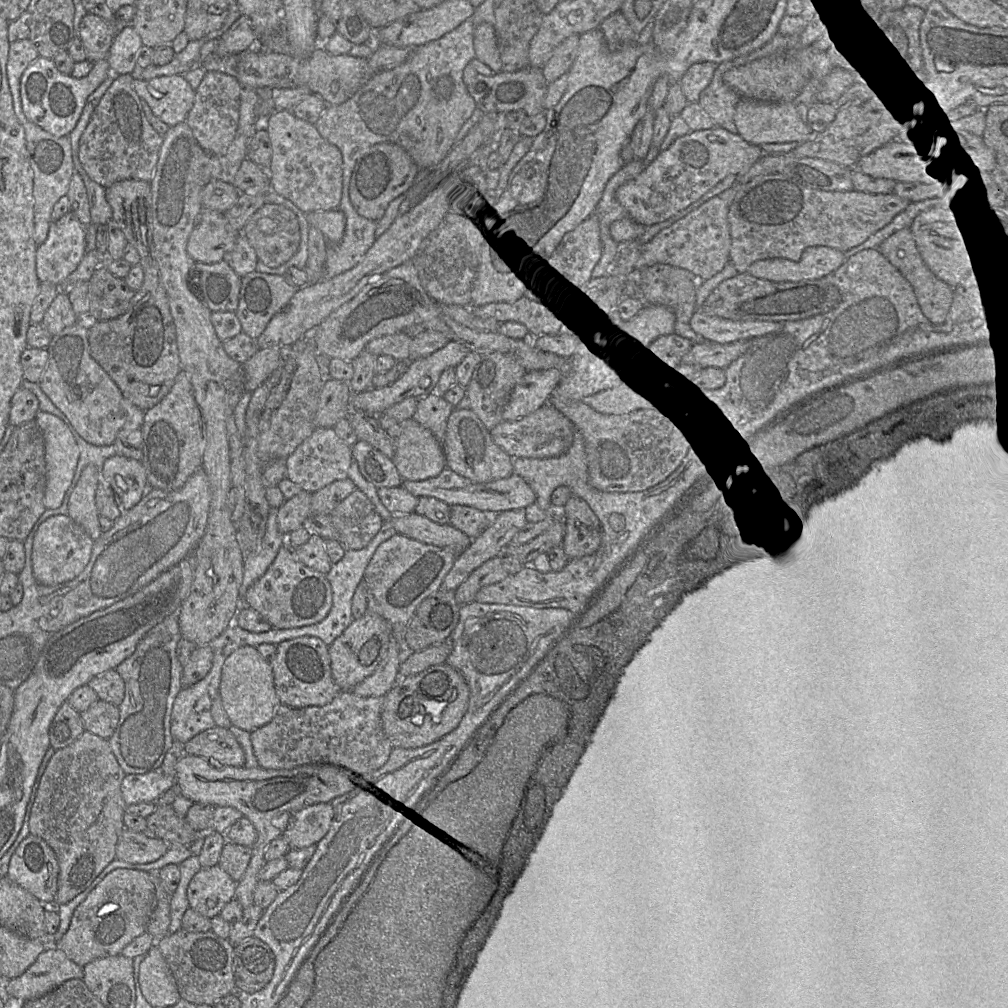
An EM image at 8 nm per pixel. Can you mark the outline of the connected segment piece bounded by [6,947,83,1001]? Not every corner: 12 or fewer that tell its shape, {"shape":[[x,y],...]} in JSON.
{"shape":[[47,947],[7,992],[39,998],[83,967],[56,947]]}

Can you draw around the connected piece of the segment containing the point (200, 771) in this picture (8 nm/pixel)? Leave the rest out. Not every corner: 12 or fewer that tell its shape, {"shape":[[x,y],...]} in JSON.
{"shape":[[195,755],[175,764],[179,794],[229,806],[257,831],[236,882],[253,903],[268,844],[304,807],[351,791],[346,766],[223,766]]}

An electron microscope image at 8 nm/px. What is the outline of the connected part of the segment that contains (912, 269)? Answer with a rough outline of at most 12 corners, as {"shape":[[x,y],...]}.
{"shape":[[910,228],[878,250],[910,282],[923,314],[943,323],[953,287],[925,264]]}

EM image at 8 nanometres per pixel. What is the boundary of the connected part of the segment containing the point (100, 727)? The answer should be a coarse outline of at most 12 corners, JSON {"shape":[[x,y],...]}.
{"shape":[[97,700],[80,713],[84,729],[108,740],[119,709]]}

